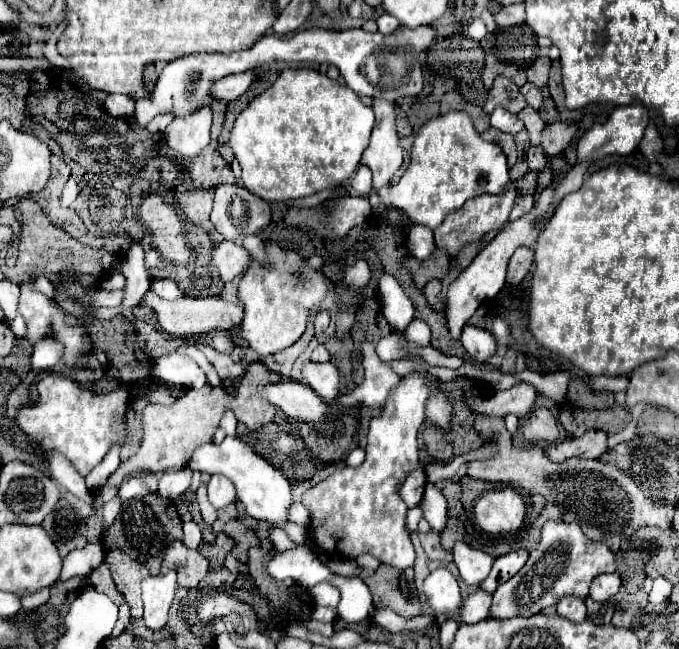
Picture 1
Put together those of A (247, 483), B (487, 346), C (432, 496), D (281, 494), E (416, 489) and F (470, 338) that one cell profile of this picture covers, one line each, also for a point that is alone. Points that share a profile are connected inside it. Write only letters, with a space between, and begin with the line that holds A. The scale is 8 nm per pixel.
A D
B F
C
E

